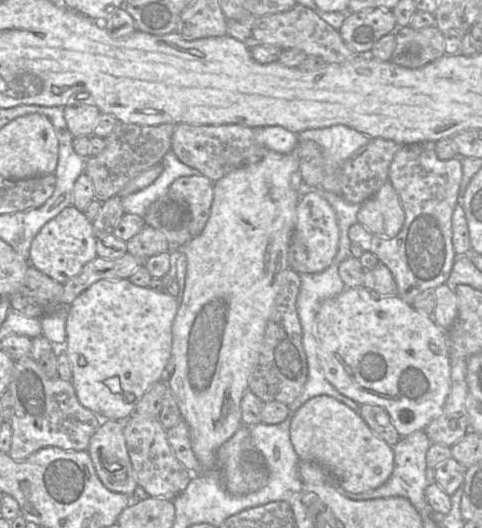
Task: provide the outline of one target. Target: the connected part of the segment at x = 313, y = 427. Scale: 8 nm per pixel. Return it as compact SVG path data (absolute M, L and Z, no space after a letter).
M328 395L312 397L293 413L290 440L300 459L323 466L331 473L336 485L350 493L364 493L380 487L389 479L394 468L392 446L378 437L358 412Z

